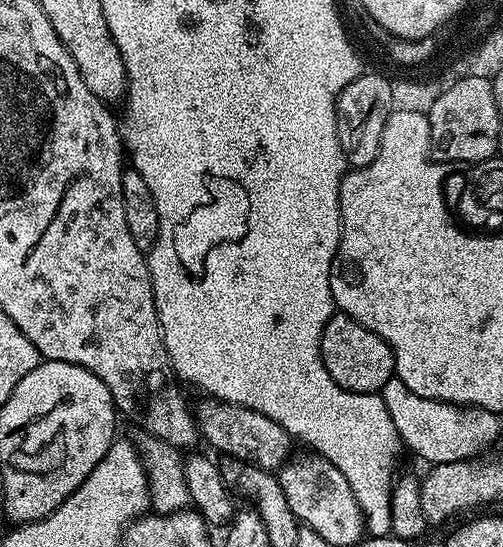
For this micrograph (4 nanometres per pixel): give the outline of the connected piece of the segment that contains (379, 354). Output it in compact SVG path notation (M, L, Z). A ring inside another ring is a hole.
M333 313L328 324L322 329L320 356L326 373L342 389L359 395L370 395L388 386L396 370L396 358L392 355L390 345L370 329L343 313Z

